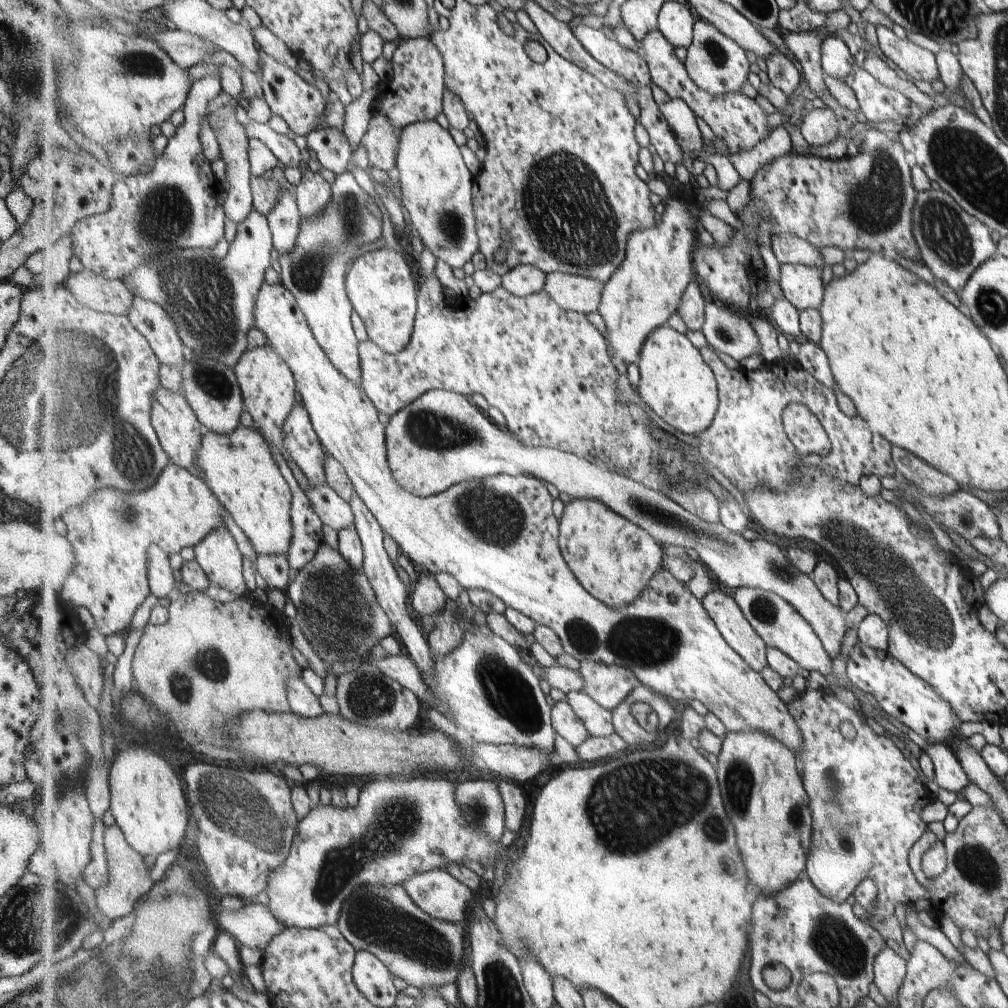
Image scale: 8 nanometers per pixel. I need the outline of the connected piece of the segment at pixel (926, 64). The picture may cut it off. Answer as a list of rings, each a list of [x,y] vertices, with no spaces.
[[[877,26],[878,46],[886,58],[889,58],[909,79],[931,82],[938,78],[937,57],[907,37],[899,38],[885,26]]]

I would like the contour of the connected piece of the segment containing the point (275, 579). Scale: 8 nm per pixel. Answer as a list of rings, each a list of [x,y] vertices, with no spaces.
[[[259,555],[256,566],[269,588],[287,592],[294,575],[287,555]]]

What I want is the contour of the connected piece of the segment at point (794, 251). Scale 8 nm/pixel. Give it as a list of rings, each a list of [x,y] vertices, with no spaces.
[[[775,233],[772,236],[772,249],[780,263],[809,265],[821,270],[826,264],[820,248],[793,233]]]

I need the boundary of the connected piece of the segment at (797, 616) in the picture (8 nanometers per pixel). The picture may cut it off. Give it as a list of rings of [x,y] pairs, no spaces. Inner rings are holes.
[[[751,585],[739,587],[734,592],[734,597],[751,626],[769,647],[777,647],[786,652],[808,671],[816,670],[827,678],[830,676],[833,672],[833,658],[811,623],[790,602],[773,591]]]

